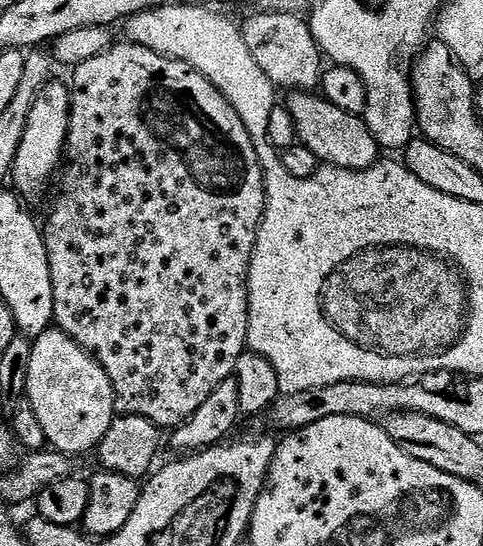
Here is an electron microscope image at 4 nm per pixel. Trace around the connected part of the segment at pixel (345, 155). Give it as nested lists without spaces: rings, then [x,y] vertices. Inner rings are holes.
[[[297,91],[286,96],[291,123],[299,134],[298,142],[319,158],[320,164],[344,167],[350,171],[364,171],[380,162],[381,148],[367,128],[366,118],[337,109],[319,93]]]

